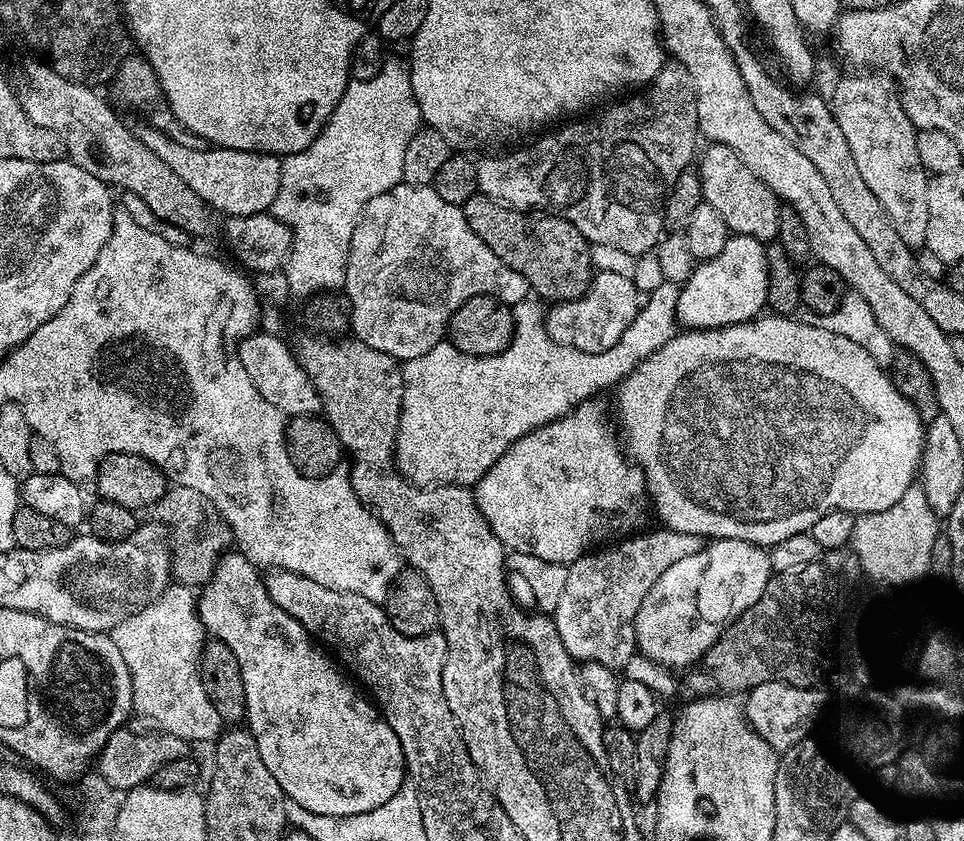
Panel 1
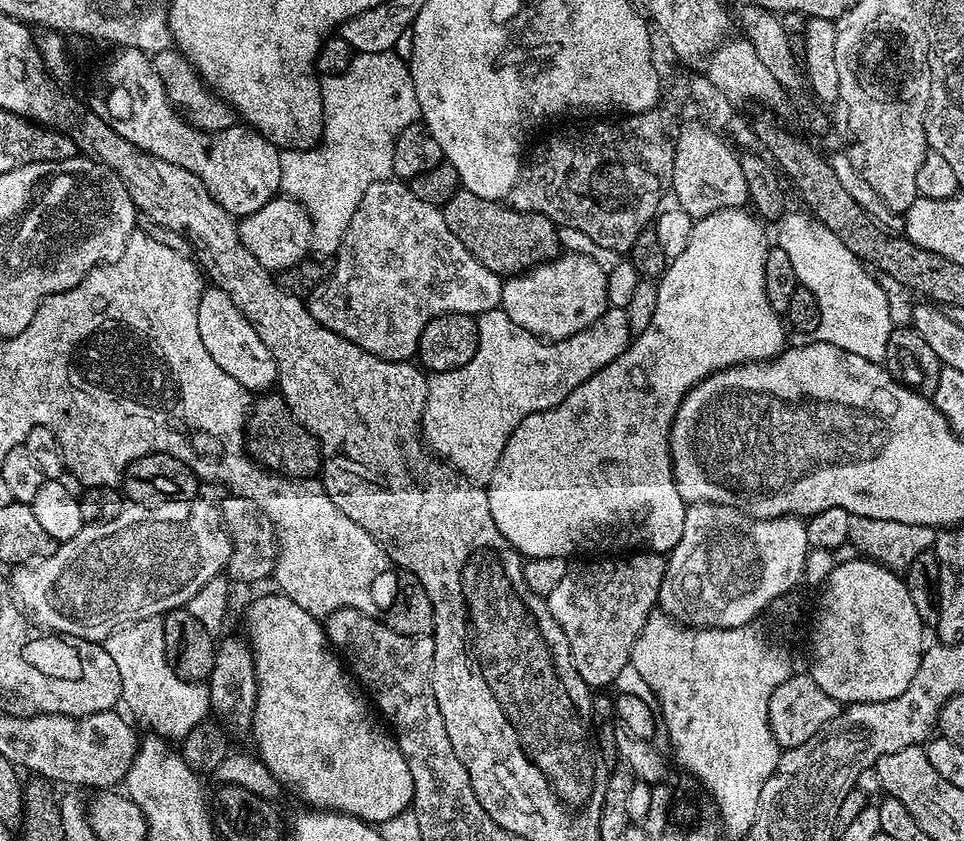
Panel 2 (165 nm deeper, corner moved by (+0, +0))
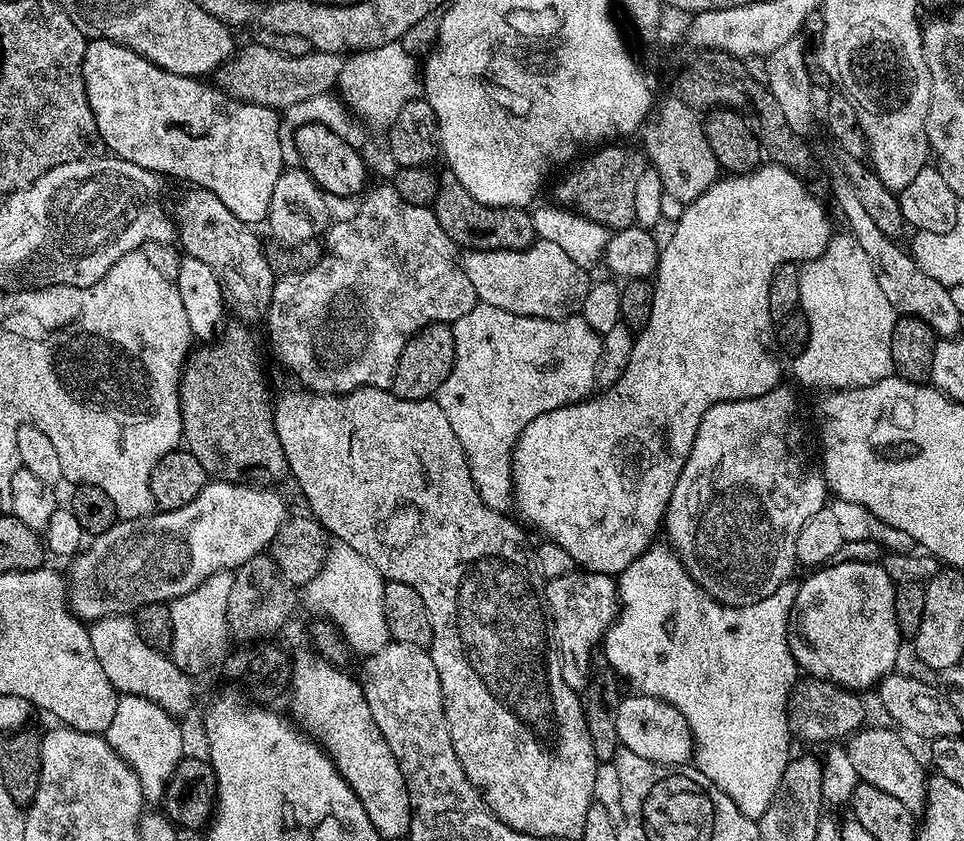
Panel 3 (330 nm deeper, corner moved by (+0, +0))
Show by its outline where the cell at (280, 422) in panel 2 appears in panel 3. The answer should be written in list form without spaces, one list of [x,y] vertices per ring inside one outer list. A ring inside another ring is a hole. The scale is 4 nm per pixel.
[[[229,319],[223,335],[201,343],[194,354],[189,355],[180,382],[180,413],[184,422],[182,440],[187,451],[194,453],[198,462],[202,462],[209,477],[229,480],[232,484],[272,486],[277,483],[275,480],[289,475],[288,459],[278,438],[274,404],[271,399],[268,401],[268,388],[263,384],[260,356],[252,352],[252,336],[243,327],[247,328],[239,319]]]

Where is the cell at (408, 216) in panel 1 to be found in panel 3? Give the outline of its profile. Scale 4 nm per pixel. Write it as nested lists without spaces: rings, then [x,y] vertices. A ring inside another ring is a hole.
[[[388,182],[378,185],[372,193],[370,192],[359,201],[358,214],[354,214],[354,218],[335,221],[327,229],[322,240],[324,257],[309,272],[302,272],[299,276],[281,276],[277,279],[276,285],[272,287],[272,300],[268,303],[266,313],[268,340],[272,343],[277,358],[304,383],[301,385],[309,392],[343,394],[353,392],[356,388],[391,389],[394,370],[398,366],[398,358],[402,354],[408,339],[419,328],[424,328],[427,324],[451,325],[458,318],[462,318],[462,314],[470,314],[470,310],[478,303],[474,294],[474,286],[470,286],[470,278],[466,278],[464,273],[464,266],[461,257],[458,255],[457,245],[452,243],[451,238],[442,230],[442,226],[438,226],[435,211],[431,207],[410,206],[410,202],[402,199],[398,190]]]

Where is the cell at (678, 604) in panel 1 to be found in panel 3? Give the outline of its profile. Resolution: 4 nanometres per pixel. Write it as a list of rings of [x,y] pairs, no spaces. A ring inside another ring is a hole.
[[[777,386],[758,398],[749,400],[721,400],[719,404],[712,404],[706,410],[702,422],[696,431],[694,446],[686,458],[686,466],[682,466],[682,474],[678,474],[678,486],[674,486],[674,494],[670,494],[668,513],[664,516],[663,531],[668,532],[667,543],[680,557],[684,568],[694,578],[694,582],[707,596],[713,596],[719,604],[730,606],[750,606],[754,602],[762,602],[762,598],[770,598],[782,582],[786,582],[793,575],[792,568],[797,567],[794,542],[798,540],[798,530],[802,530],[802,522],[807,522],[813,514],[818,514],[829,503],[830,489],[824,483],[823,475],[812,468],[792,449],[792,419],[796,416],[796,396],[785,386]]]

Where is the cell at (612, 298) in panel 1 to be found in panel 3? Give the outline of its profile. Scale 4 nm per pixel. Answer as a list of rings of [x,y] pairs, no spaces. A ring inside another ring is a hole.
[[[542,239],[522,250],[468,250],[463,253],[462,263],[479,303],[498,306],[498,310],[519,316],[564,320],[581,311],[590,287],[589,273],[578,267],[574,258],[570,258],[555,242]]]

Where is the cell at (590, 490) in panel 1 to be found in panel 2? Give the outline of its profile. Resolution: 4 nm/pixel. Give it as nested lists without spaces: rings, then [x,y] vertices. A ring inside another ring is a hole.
[[[727,208],[709,216],[699,217],[693,223],[690,242],[686,242],[686,250],[682,250],[682,254],[671,257],[663,276],[659,277],[656,284],[658,303],[654,306],[654,318],[650,318],[650,326],[646,326],[646,330],[635,333],[634,339],[622,354],[618,354],[618,358],[614,358],[614,362],[602,366],[602,370],[586,378],[586,382],[582,382],[582,386],[578,386],[578,390],[571,392],[560,404],[541,412],[534,412],[522,418],[522,422],[518,422],[514,434],[510,434],[506,442],[506,450],[502,450],[502,458],[498,458],[498,466],[494,466],[494,474],[488,480],[486,491],[494,526],[502,530],[502,538],[506,538],[506,542],[510,542],[510,546],[516,549],[521,557],[596,558],[601,554],[628,554],[633,550],[670,554],[674,546],[678,546],[678,541],[682,538],[682,526],[686,526],[688,505],[685,504],[682,494],[678,494],[668,439],[682,398],[686,398],[686,394],[695,384],[702,382],[718,370],[730,368],[733,364],[772,360],[786,347],[785,321],[781,313],[775,312],[770,302],[766,302],[762,270],[766,270],[766,254],[770,247],[770,236],[769,233],[768,236],[764,233],[763,226],[765,227],[751,211],[744,208]]]

